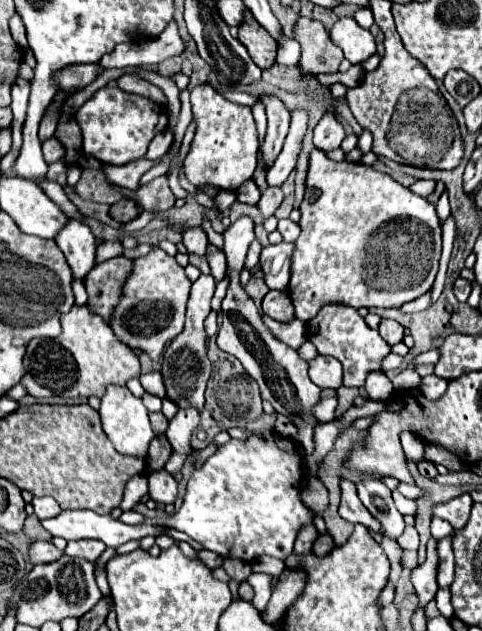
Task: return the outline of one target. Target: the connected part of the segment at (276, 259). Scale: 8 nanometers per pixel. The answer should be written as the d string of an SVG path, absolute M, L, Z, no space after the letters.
M284 241L262 249L260 267L264 271L264 281L268 289L286 289L288 287L292 251L294 251L294 243L284 243Z

